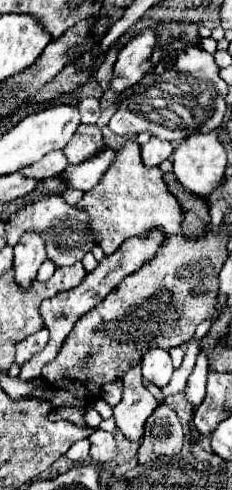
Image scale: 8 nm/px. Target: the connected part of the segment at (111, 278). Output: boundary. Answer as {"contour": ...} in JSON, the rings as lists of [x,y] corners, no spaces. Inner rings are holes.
{"contour":[[[152,230],[152,234],[148,238],[128,238],[112,256],[106,256],[102,262],[98,262],[96,270],[86,274],[86,278],[82,280],[82,284],[70,292],[62,292],[54,298],[48,298],[40,304],[40,314],[44,318],[44,324],[50,332],[50,340],[46,344],[46,348],[42,352],[38,352],[34,358],[30,358],[30,362],[26,362],[18,374],[20,380],[34,380],[34,378],[40,378],[40,372],[42,368],[56,358],[56,354],[60,352],[66,336],[70,334],[70,330],[74,328],[76,320],[80,320],[88,310],[92,310],[96,304],[100,304],[128,274],[132,274],[134,270],[138,270],[144,262],[148,262],[150,258],[154,258],[158,246],[164,242],[162,238],[162,232],[160,230]]]}

